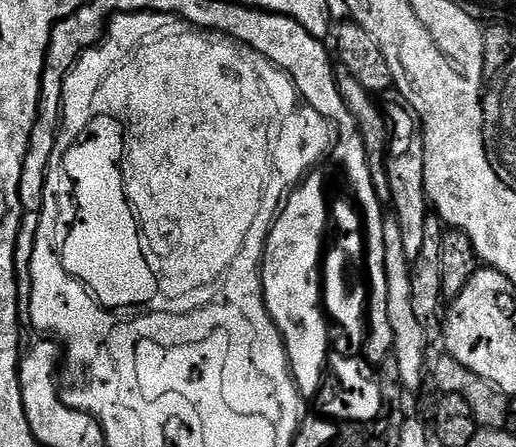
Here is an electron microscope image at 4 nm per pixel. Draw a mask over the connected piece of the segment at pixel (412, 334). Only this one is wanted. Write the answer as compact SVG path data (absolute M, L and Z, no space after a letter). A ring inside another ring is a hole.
M387 216L383 219L382 231L385 235L385 276L387 284L387 303L389 304L389 328L393 328L393 357L397 360L399 385L404 391L419 390L425 382L425 366L427 344L423 336L424 323L419 321L417 312L413 312L413 284L411 278L411 261L405 256L403 236L397 219Z

